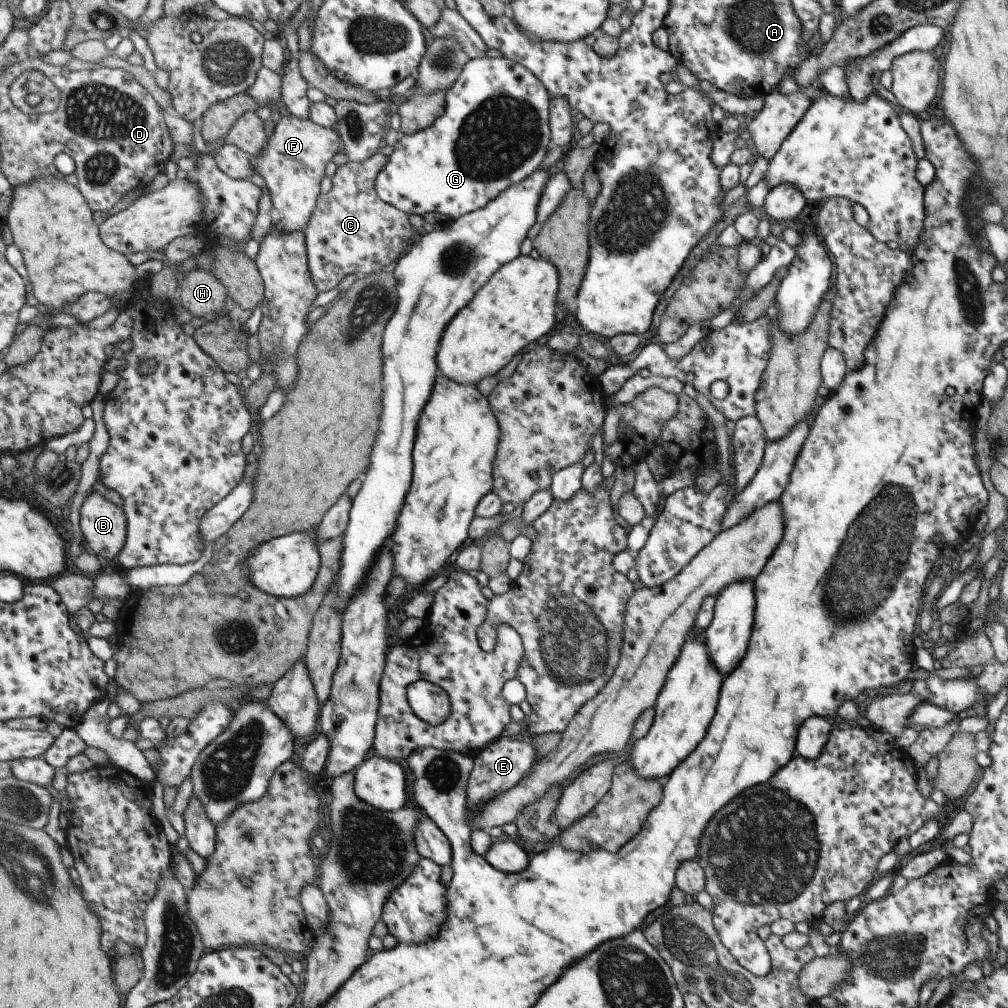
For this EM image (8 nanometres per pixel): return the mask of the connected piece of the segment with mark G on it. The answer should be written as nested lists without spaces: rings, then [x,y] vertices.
[[[485,56],[479,59],[471,59],[461,71],[459,80],[446,92],[445,112],[429,128],[416,132],[413,135],[405,135],[395,144],[393,154],[389,156],[390,162],[387,163],[387,166],[378,176],[376,187],[378,188],[379,196],[408,215],[438,212],[439,214],[445,214],[450,220],[458,219],[460,216],[486,207],[494,198],[501,195],[503,191],[513,187],[514,184],[523,182],[537,172],[537,168],[545,160],[545,156],[549,152],[549,144],[552,141],[550,125],[550,104],[552,102],[553,98],[543,81],[539,80],[539,77],[535,76],[535,73],[531,72],[530,68],[523,66],[521,63],[505,56],[501,58],[488,58]]]

